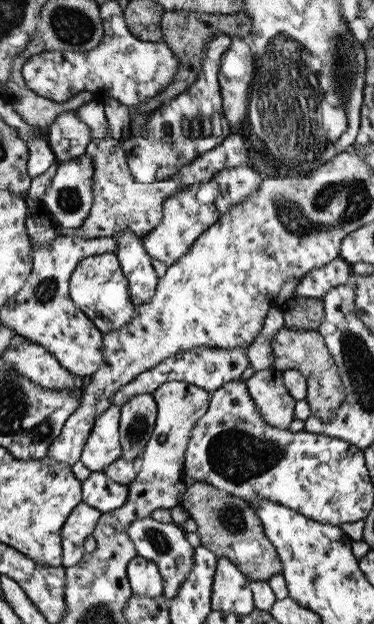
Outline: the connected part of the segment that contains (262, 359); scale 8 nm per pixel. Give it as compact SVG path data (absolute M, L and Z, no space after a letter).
M272 305L272 309L268 311L264 329L260 331L260 335L256 337L256 341L246 349L246 357L248 363L254 371L262 371L262 369L270 369L272 367L272 353L270 353L270 339L272 335L284 325L284 317L282 317L282 307Z

